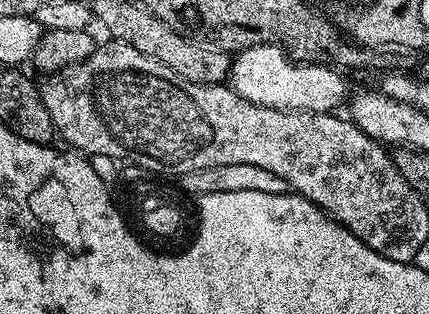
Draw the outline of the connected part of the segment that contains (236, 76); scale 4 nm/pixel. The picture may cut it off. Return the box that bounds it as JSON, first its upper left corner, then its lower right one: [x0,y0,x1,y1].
[228,44,348,113]

